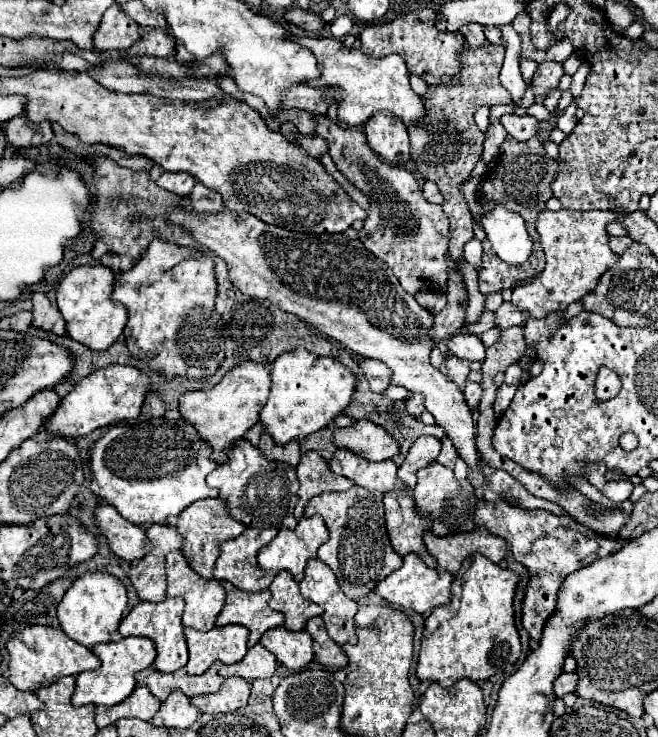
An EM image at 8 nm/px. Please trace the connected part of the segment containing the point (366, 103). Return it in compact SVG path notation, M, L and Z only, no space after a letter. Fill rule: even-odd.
M288 34L292 42L308 48L316 60L320 60L320 78L312 82L304 82L314 88L330 90L338 88L338 114L342 122L348 126L366 124L368 118L372 118L378 110L388 110L394 116L400 116L406 126L420 124L424 118L424 106L420 96L410 88L408 82L408 68L404 64L404 58L390 54L384 58L370 58L362 54L358 48L346 48L340 40L334 38L308 38L308 36L294 36Z

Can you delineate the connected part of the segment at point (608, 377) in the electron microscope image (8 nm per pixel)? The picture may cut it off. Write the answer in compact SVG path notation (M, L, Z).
M601 367L598 371L595 382L595 394L600 400L608 400L612 396L616 396L620 390L620 382L618 382L618 376L614 374L614 371Z

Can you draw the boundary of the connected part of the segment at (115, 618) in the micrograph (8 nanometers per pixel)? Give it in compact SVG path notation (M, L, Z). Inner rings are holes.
M88 572L72 582L66 590L62 602L58 604L58 620L60 628L66 636L80 642L86 648L92 648L100 642L110 642L110 632L118 630L120 620L124 616L128 598L124 584L106 572Z

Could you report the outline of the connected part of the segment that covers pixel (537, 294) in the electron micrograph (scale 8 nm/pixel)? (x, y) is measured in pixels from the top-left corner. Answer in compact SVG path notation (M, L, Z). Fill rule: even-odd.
M542 210L536 218L536 230L540 234L540 244L542 250L546 254L546 268L544 272L532 280L526 286L518 286L512 290L512 304L524 312L528 312L530 318L546 318L548 314L556 312L556 310L566 310L568 304L578 302L582 296L586 296L588 292L592 292L596 288L598 278L604 274L604 270L608 270L610 266L614 266L618 262L618 254L614 254L608 248L608 232L606 232L606 224L614 222L618 216L612 212L604 212L604 210L588 210L588 212L576 212L576 210Z

